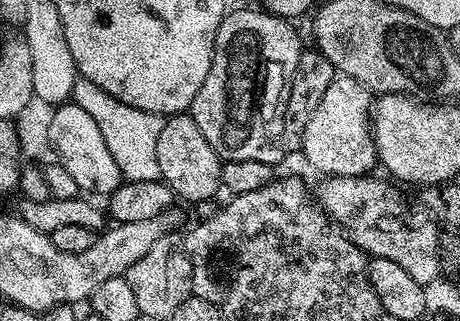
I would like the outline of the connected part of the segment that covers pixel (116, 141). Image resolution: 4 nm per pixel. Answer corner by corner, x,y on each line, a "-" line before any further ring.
78,78
75,82
71,100
79,106
79,110
87,110
87,114
91,114
95,126
99,126
99,134
103,134
107,150
111,150
111,158
115,158
115,166
119,166
125,180
151,182
161,179
156,143
159,142
159,130
163,130
166,117
127,106
119,102
119,98
107,94
107,90
99,90
95,82
84,78

